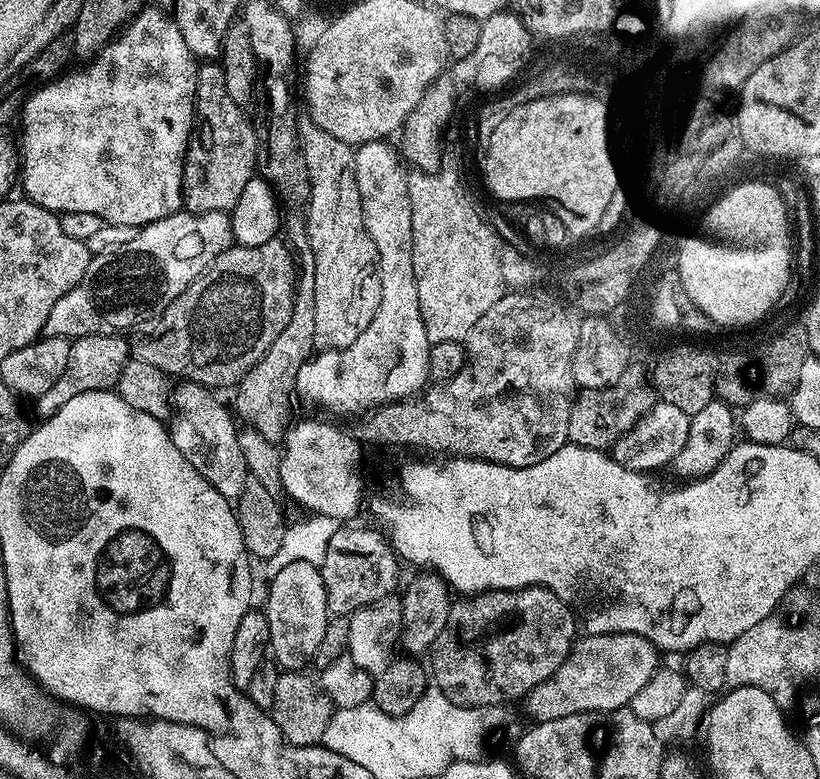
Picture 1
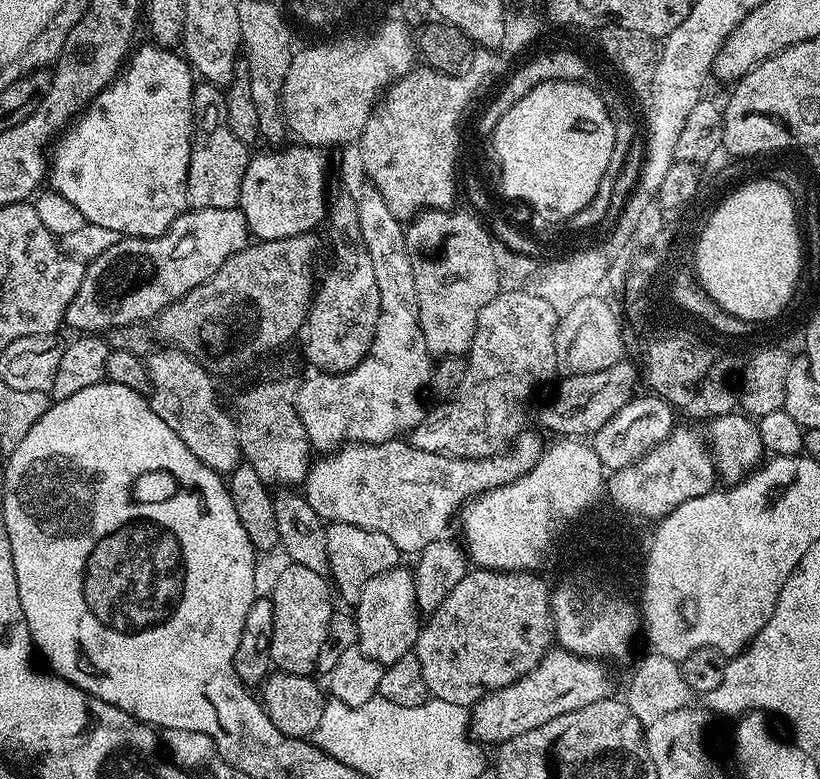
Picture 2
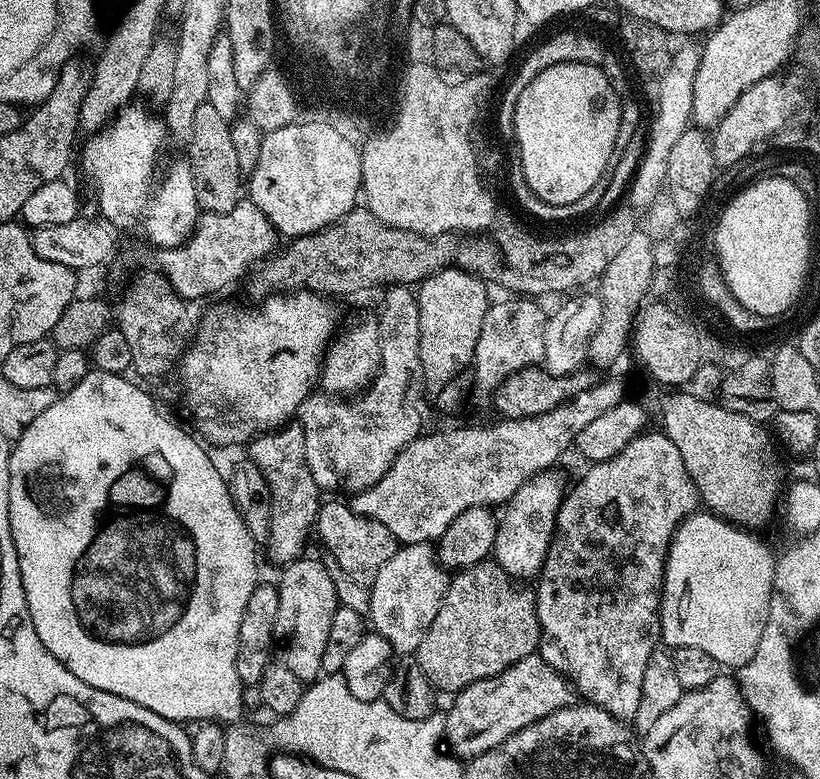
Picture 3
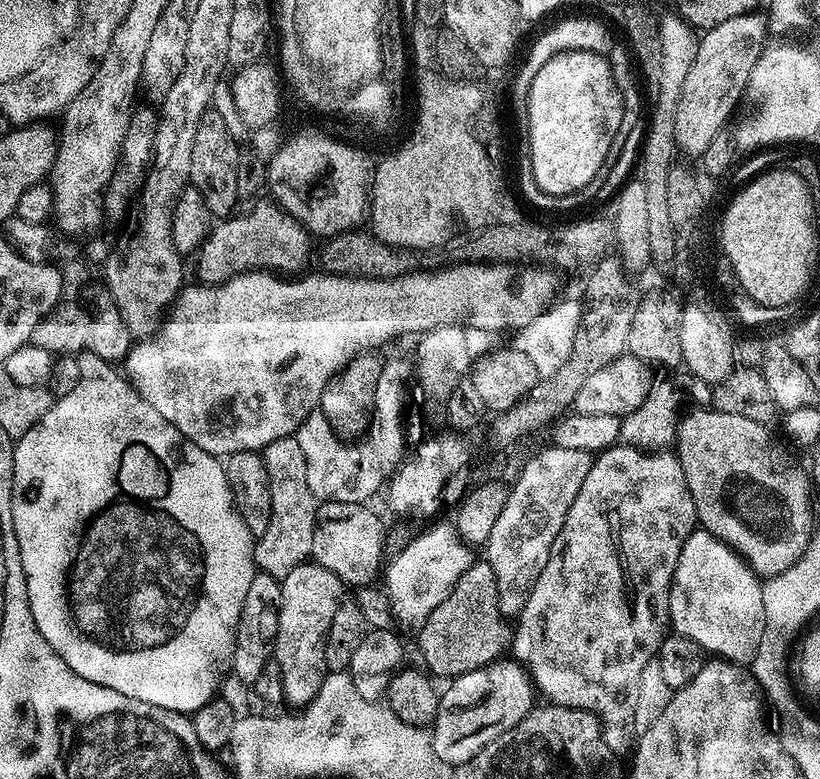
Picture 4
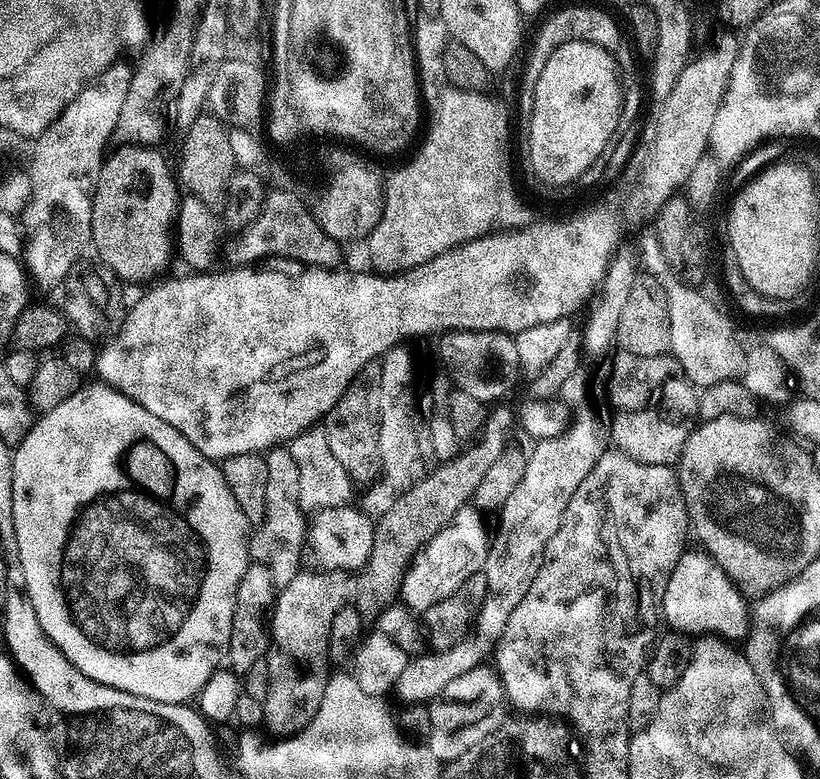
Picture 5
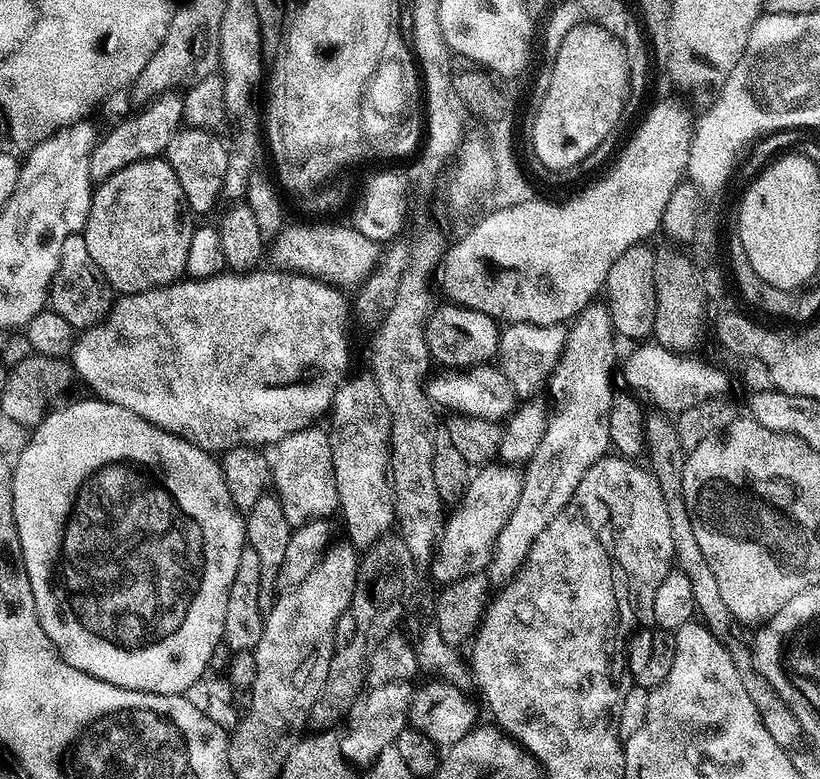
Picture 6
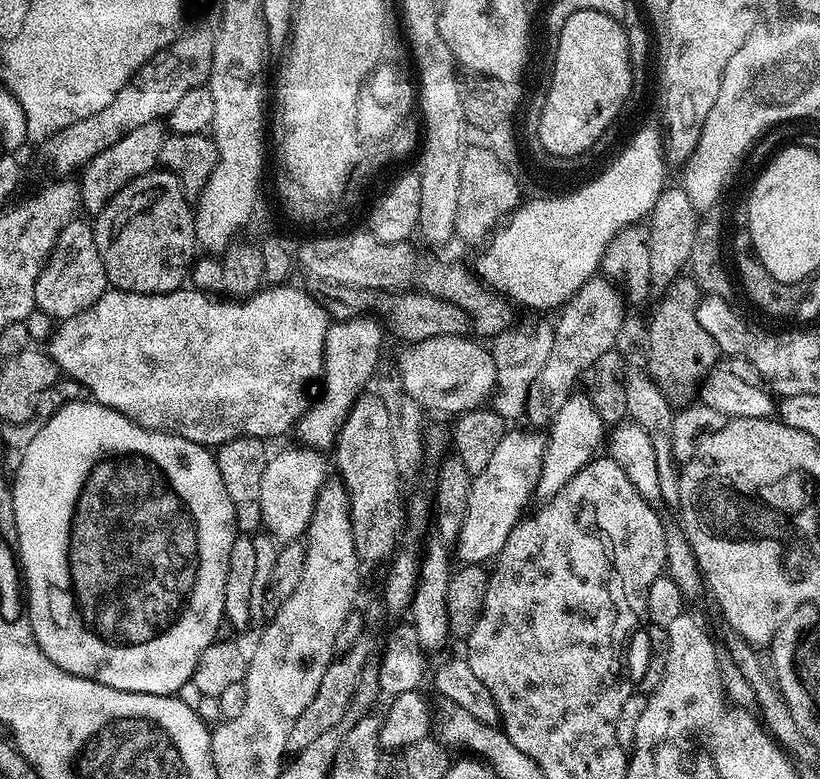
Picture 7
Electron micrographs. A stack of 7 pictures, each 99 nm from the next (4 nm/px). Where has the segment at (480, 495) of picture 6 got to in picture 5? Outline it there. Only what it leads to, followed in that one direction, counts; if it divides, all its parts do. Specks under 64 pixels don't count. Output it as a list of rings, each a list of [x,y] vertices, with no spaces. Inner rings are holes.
[[[465,506],[458,510],[451,523],[445,525],[435,534],[427,545],[412,559],[412,564],[405,574],[401,585],[399,599],[402,604],[417,614],[423,614],[434,602],[442,602],[442,598],[450,598],[466,578],[481,571],[488,557],[490,528],[484,525],[481,509]]]

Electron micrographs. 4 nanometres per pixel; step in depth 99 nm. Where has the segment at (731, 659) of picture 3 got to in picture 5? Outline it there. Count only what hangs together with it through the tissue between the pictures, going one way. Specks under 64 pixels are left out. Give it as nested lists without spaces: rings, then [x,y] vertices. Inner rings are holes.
[[[686,550],[678,558],[678,566],[662,586],[664,592],[664,616],[668,619],[667,627],[681,634],[715,634],[729,642],[740,642],[747,637],[750,627],[750,608],[740,590],[732,583],[728,575],[712,561],[712,557],[703,550]]]

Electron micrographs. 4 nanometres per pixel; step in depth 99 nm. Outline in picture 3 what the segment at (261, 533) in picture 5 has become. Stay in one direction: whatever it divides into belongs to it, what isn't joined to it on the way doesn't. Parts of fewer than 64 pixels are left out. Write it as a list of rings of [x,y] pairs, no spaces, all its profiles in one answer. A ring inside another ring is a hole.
[[[289,423],[271,432],[261,433],[248,444],[248,458],[252,460],[266,478],[271,494],[270,534],[265,546],[272,561],[287,566],[303,555],[304,544],[315,525],[317,510],[322,503],[320,489],[310,474],[309,462],[306,461],[305,434],[297,423]]]

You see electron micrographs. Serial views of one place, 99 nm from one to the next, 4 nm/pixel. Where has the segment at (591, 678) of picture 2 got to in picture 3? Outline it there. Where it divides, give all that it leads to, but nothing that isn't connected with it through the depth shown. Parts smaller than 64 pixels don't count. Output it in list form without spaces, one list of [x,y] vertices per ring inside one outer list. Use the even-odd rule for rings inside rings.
[[[533,654],[514,662],[514,666],[502,670],[497,676],[482,678],[466,686],[455,693],[453,700],[456,701],[449,706],[444,716],[444,740],[457,757],[471,758],[498,746],[503,740],[510,738],[510,734],[518,734],[518,730],[546,718],[546,714],[554,714],[568,707],[574,700],[574,688],[562,673],[551,668],[539,654]]]

